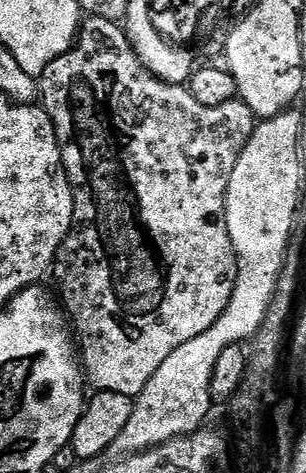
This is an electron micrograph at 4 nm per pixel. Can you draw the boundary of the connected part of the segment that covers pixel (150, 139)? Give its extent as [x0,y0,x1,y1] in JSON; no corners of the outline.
[40,16,256,399]

